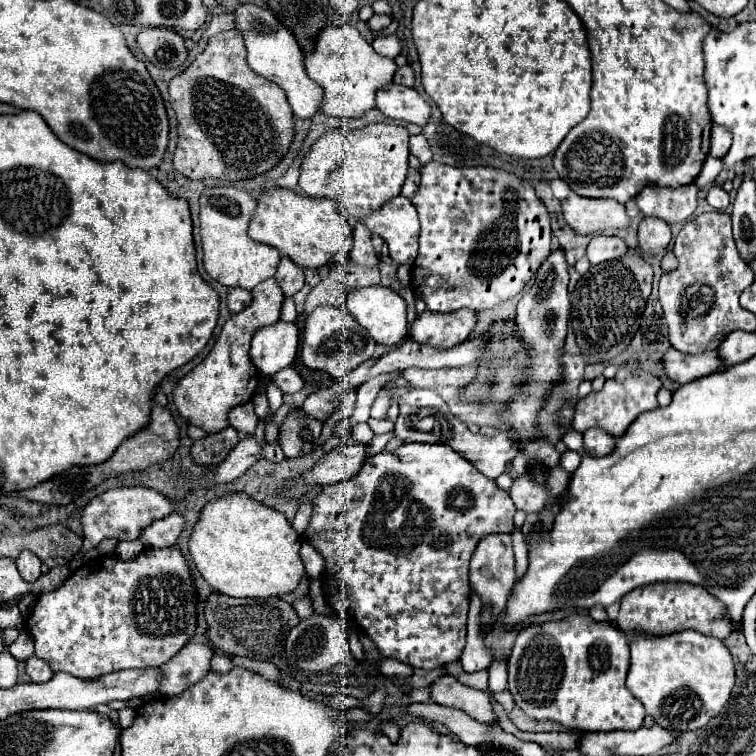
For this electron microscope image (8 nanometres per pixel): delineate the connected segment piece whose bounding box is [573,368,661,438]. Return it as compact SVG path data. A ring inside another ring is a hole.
M619 368L619 372L605 382L601 392L591 392L591 394L587 394L585 398L581 398L577 402L573 430L585 432L589 428L603 428L613 438L617 438L629 428L629 424L639 414L643 414L647 410L655 410L659 406L657 398L655 398L659 388L661 388L661 380L655 374L651 374L651 372L633 374L633 372L625 370L625 368Z

